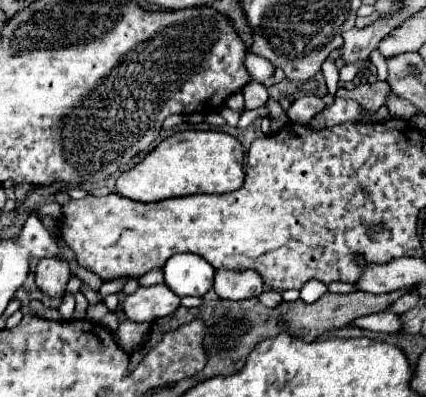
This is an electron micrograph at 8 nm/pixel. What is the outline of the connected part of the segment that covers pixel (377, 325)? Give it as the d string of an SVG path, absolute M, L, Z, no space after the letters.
M380 311L380 313L372 313L366 317L358 317L354 321L356 327L362 329L370 329L370 331L382 331L382 333L394 333L402 327L402 321L398 315L390 313L390 311Z

